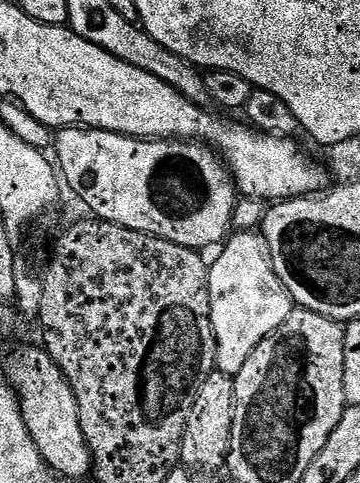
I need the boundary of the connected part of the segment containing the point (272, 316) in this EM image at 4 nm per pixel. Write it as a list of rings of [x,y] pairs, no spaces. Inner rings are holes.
[[[244,230],[231,233],[222,248],[218,259],[212,262],[208,270],[212,324],[218,341],[216,366],[225,374],[237,375],[259,344],[276,328],[280,328],[284,320],[288,320],[296,303],[274,266],[270,246],[261,232]]]

